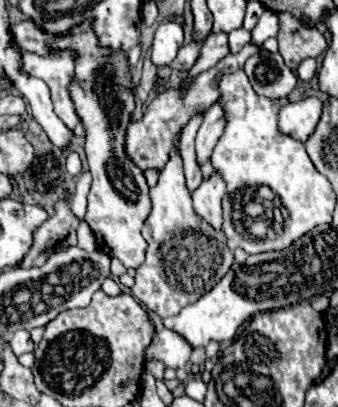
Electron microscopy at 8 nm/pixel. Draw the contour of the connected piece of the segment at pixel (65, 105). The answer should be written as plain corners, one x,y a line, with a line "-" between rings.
71,49
55,51
51,55
37,55
37,53
23,51
21,63
23,63
21,65
23,73
39,77
49,85
51,99
57,105
55,113
65,121
69,129
75,129
79,117
69,97
69,85
75,77
75,53

